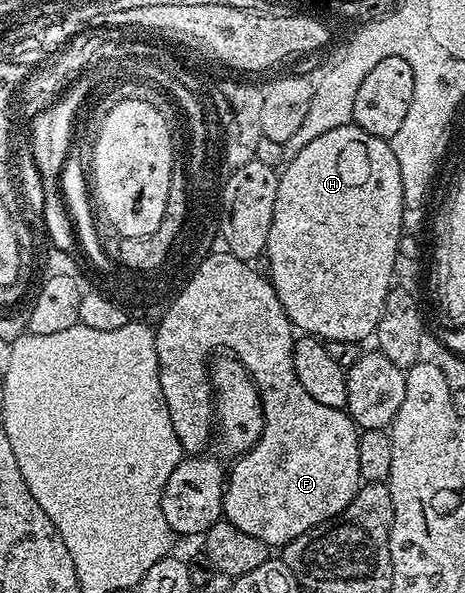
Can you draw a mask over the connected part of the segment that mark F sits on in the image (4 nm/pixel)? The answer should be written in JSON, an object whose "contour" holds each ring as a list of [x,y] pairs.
{"contour":[[[219,255],[211,261],[206,260],[206,264],[200,264],[195,269],[194,275],[187,285],[188,288],[185,289],[185,293],[182,293],[182,297],[169,308],[154,329],[156,359],[158,360],[158,374],[160,375],[160,391],[164,391],[164,403],[168,403],[168,416],[172,418],[172,428],[176,430],[176,439],[180,439],[183,454],[198,455],[205,450],[202,448],[205,447],[210,433],[212,437],[212,430],[216,425],[214,415],[215,398],[212,396],[212,382],[208,376],[208,362],[211,360],[210,352],[213,349],[226,348],[222,350],[233,354],[236,360],[250,372],[250,378],[254,381],[254,386],[258,388],[258,398],[262,400],[262,434],[251,449],[246,450],[245,453],[235,460],[238,462],[231,469],[229,466],[222,495],[222,512],[225,520],[231,521],[236,527],[240,527],[240,531],[245,531],[247,535],[256,535],[256,539],[260,539],[265,545],[271,547],[284,546],[292,539],[296,539],[296,535],[304,535],[312,527],[316,527],[325,521],[331,521],[333,517],[340,515],[344,511],[344,507],[348,507],[348,503],[352,503],[352,499],[358,494],[360,482],[362,481],[362,476],[360,475],[360,451],[358,450],[360,430],[345,409],[324,407],[324,403],[316,403],[316,399],[312,399],[312,395],[308,395],[308,391],[304,391],[304,386],[300,384],[300,379],[296,379],[296,367],[292,363],[296,330],[291,325],[288,315],[276,295],[274,286],[270,284],[263,274],[254,270],[253,264],[241,261],[238,257]]]}

